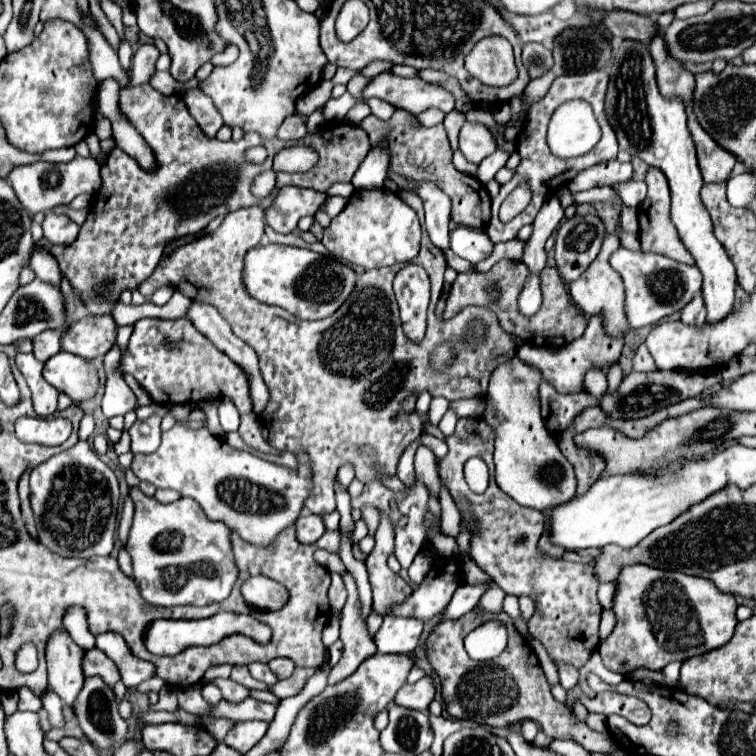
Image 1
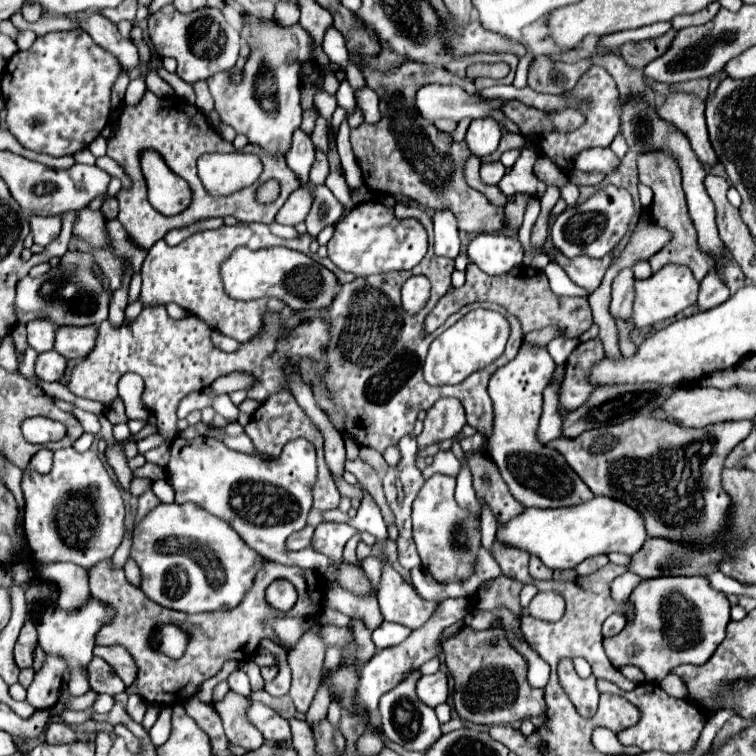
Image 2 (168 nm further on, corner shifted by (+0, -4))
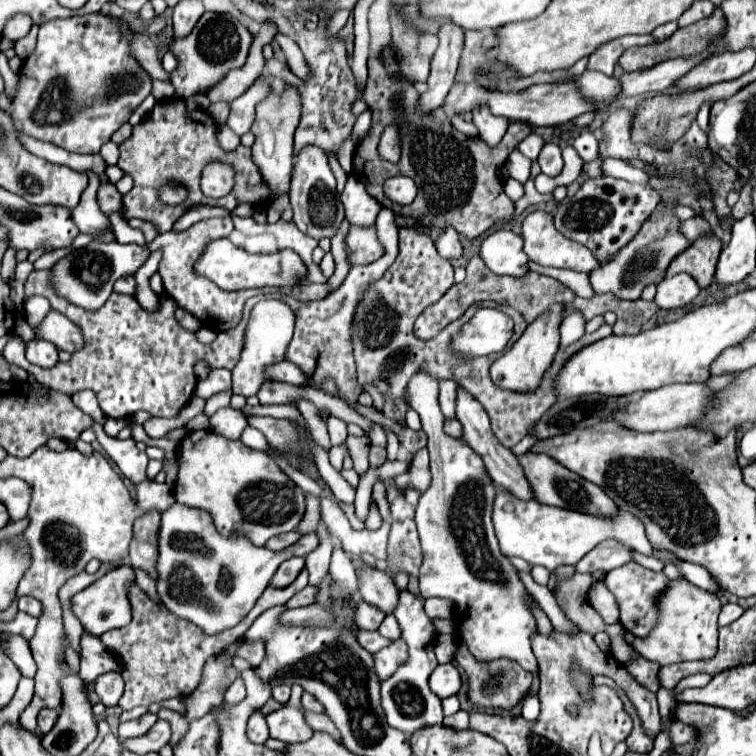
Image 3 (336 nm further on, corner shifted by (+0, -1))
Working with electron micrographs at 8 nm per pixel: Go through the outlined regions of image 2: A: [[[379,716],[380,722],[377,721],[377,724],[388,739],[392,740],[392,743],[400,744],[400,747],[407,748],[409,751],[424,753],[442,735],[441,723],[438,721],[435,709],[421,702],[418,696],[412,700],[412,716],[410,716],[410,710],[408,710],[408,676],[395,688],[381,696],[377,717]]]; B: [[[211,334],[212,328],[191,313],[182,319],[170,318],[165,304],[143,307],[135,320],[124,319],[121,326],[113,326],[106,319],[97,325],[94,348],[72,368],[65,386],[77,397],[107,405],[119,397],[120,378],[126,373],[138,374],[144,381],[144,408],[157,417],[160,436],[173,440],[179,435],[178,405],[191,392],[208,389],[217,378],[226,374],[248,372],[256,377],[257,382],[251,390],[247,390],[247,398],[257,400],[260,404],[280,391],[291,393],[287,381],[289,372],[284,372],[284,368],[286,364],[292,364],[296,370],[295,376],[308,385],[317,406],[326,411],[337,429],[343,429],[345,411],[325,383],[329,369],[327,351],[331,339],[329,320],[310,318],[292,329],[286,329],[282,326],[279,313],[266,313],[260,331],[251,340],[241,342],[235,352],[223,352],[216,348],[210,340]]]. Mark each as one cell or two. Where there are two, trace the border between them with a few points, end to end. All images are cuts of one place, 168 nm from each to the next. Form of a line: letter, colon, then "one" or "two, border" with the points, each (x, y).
A: one
B: one

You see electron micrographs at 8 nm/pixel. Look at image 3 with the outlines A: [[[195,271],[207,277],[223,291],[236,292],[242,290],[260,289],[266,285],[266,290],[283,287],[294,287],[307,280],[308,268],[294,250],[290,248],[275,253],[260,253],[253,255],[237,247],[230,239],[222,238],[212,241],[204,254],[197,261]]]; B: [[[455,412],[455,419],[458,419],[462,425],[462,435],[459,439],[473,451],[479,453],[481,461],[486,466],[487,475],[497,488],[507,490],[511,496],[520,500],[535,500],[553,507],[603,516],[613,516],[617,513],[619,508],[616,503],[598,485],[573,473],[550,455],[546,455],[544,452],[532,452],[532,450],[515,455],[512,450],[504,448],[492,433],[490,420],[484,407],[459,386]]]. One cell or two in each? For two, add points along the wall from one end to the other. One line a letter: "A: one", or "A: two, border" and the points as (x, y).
A: one
B: two, border (515, 455), (514, 457), (523, 471), (533, 499)

